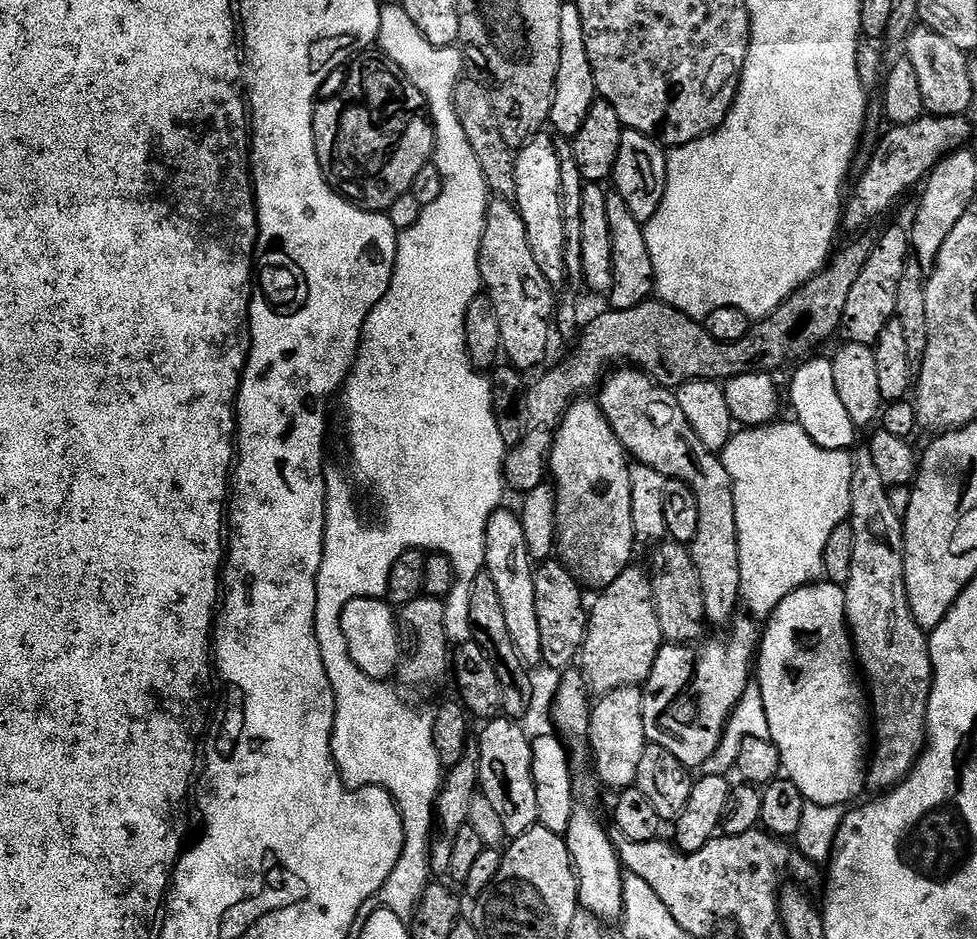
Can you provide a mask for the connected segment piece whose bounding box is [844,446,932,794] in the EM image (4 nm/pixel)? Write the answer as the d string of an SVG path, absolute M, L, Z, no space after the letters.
M866 446L855 449L850 490L854 563L850 565L850 578L844 588L844 597L854 656L866 681L866 692L870 697L870 716L874 721L874 747L866 764L866 784L871 791L873 788L873 793L883 794L901 784L912 773L912 767L924 750L928 738L928 703L932 693L932 659L928 649L928 636L925 629L918 626L908 601L904 577L904 522L894 510L889 489L878 475L878 469L875 468L870 458L870 450Z

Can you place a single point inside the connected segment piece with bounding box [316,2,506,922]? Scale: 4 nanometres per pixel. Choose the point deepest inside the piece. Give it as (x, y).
(422, 437)

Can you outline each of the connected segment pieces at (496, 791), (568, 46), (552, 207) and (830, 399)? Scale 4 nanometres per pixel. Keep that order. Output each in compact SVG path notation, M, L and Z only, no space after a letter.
M512 718L487 721L478 737L480 745L479 791L494 806L502 820L504 835L515 838L538 823L538 797L534 794L532 777L532 740Z
M565 3L560 10L562 18L562 46L558 62L556 89L552 95L552 109L548 115L550 128L557 137L574 138L590 114L590 106L598 99L594 70L590 70L590 58L586 54L586 34L582 34L582 14L579 3Z
M551 135L533 136L527 144L516 152L516 195L514 203L520 212L522 222L526 222L526 238L530 238L530 250L538 270L546 274L546 282L554 286L563 285L566 280L564 270L564 247L566 246L566 226L562 214L562 166L558 166L556 140Z
M807 359L790 380L790 402L796 414L795 421L806 430L816 445L826 450L849 451L856 443L858 426L850 418L846 406L834 385L834 370L831 359Z

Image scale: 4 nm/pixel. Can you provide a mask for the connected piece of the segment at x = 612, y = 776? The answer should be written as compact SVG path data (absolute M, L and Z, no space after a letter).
M639 687L616 688L595 701L588 718L587 743L592 743L596 772L608 788L623 790L633 787L638 774L642 750L650 741L644 729L644 693Z

